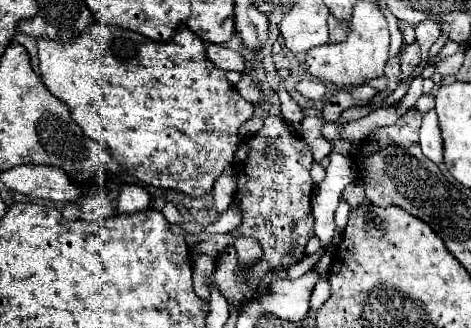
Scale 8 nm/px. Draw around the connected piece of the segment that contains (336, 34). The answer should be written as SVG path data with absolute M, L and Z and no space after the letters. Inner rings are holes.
M336 18L328 20L328 26L330 26L330 40L328 44L338 44L338 42L344 42L346 40L346 34L348 34L348 26L340 26L336 22Z

